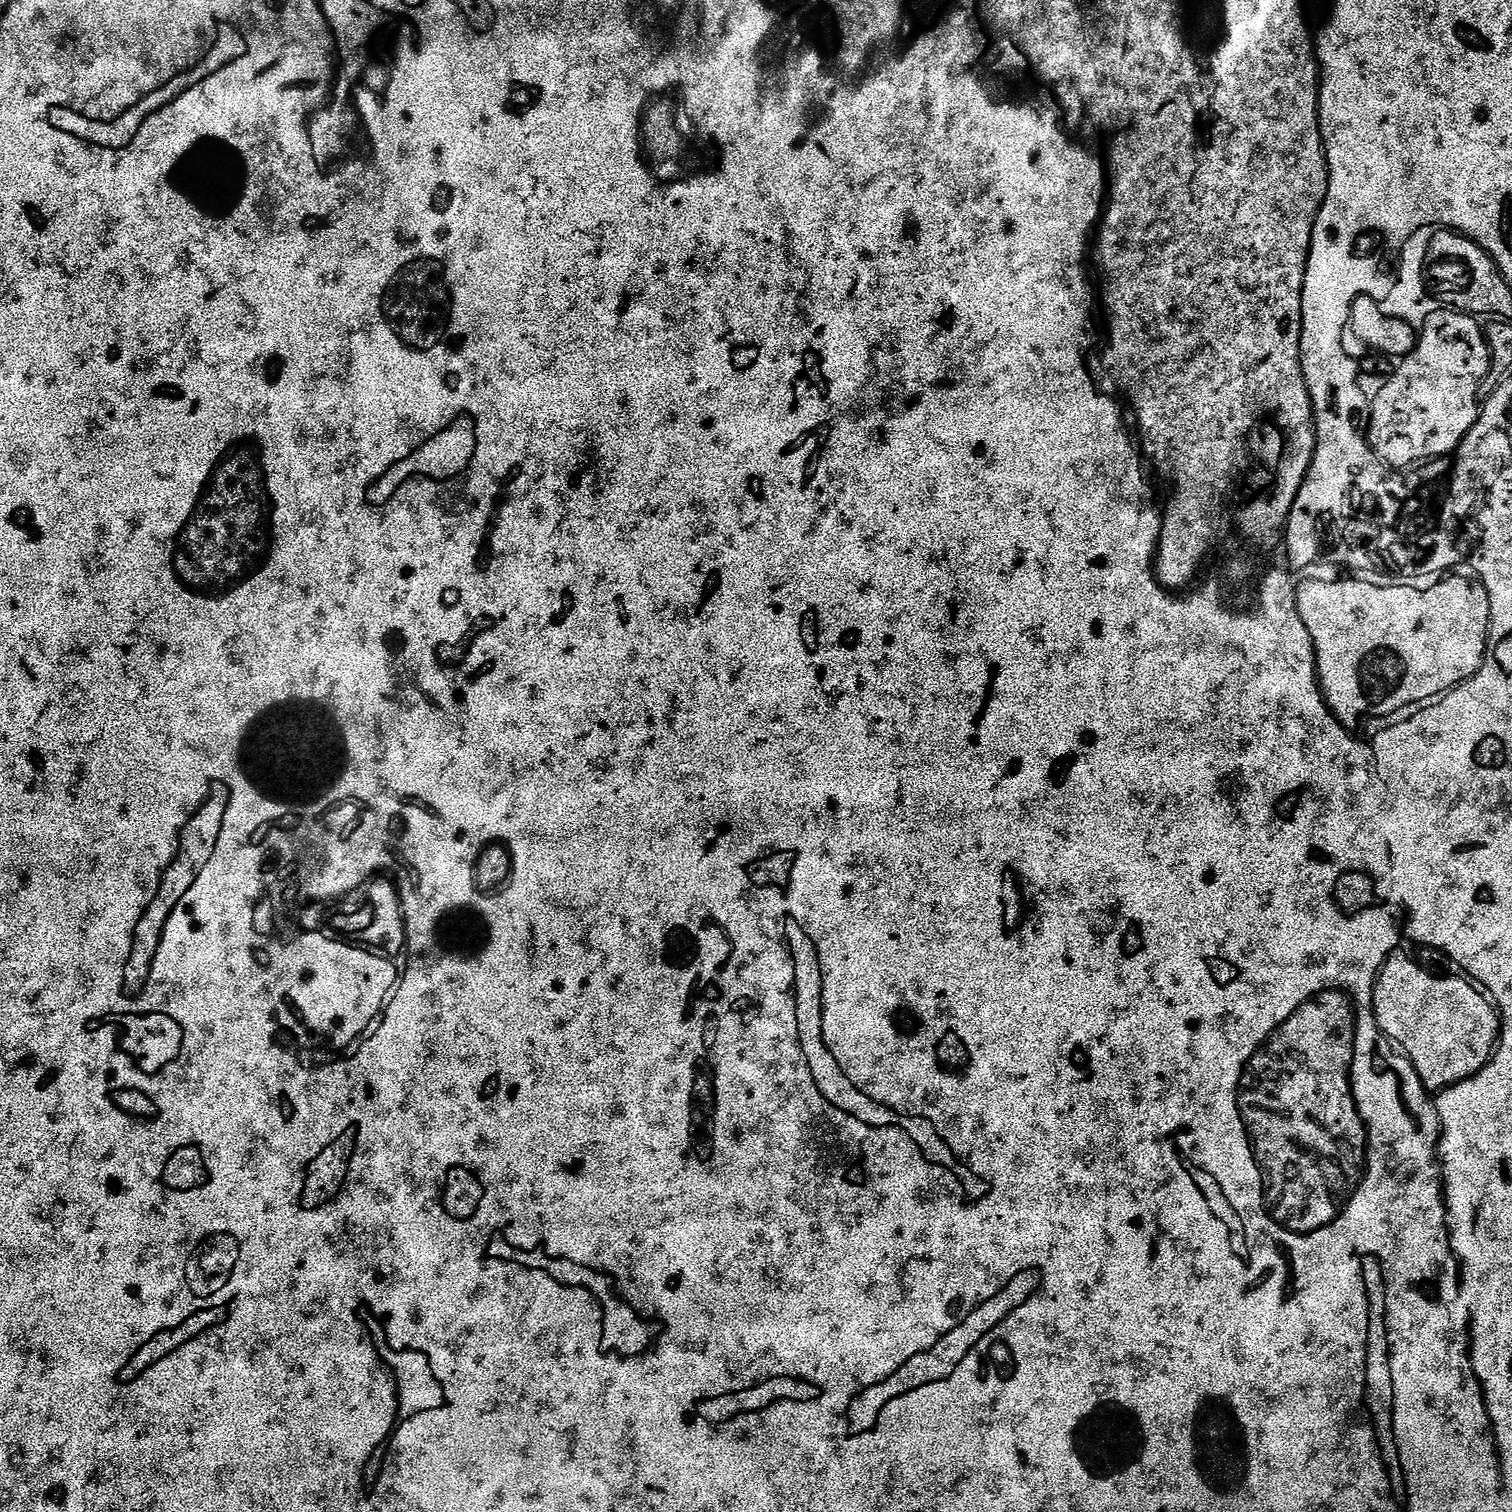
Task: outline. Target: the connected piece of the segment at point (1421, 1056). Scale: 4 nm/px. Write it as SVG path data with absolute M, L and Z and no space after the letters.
M1405 951L1384 963L1372 995L1370 1011L1376 1015L1376 1024L1407 1056L1432 1094L1477 1076L1492 1061L1500 1038L1495 1004L1471 979L1456 976L1435 976Z

